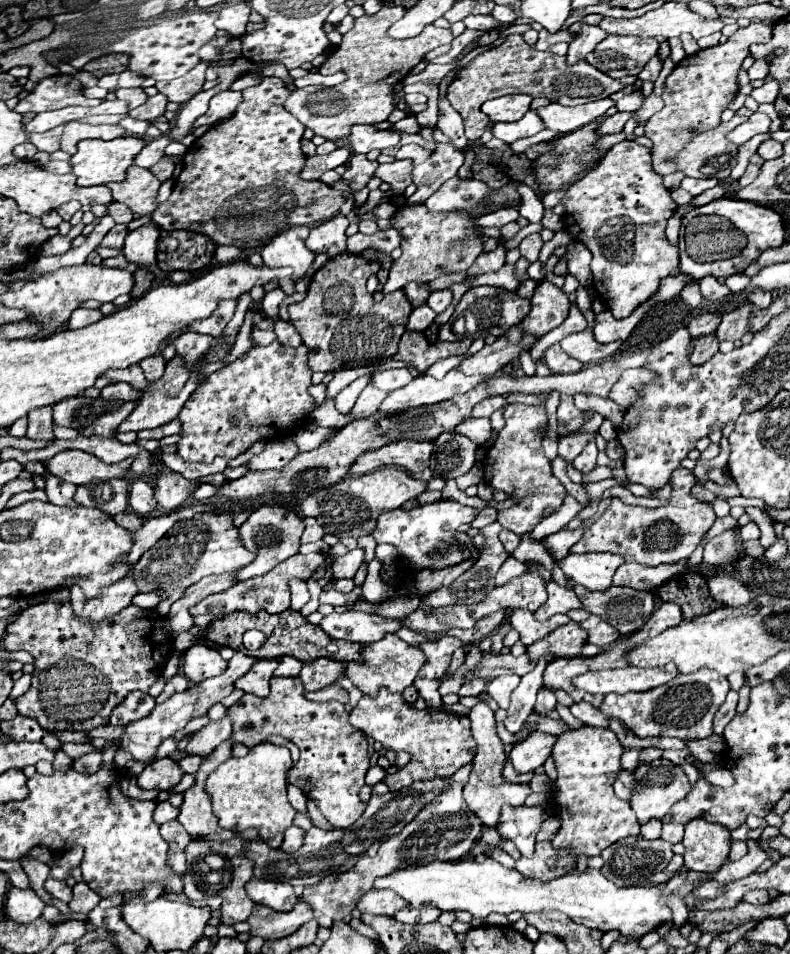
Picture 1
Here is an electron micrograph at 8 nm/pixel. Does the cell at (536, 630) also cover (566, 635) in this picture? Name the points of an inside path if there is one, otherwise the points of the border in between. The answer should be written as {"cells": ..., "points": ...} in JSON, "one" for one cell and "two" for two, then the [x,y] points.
{"cells":"two","points":[[527,648],[552,633],[552,631],[555,631],[558,627],[567,625],[571,620]]}

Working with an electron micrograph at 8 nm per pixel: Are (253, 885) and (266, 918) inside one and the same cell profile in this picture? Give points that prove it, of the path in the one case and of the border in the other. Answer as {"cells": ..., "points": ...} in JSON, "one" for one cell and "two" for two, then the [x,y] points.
{"cells":"two","points":[[255,904],[260,904],[269,907],[274,911],[288,912],[292,911],[292,909],[294,909],[294,907],[298,904],[298,901],[300,900]]}

